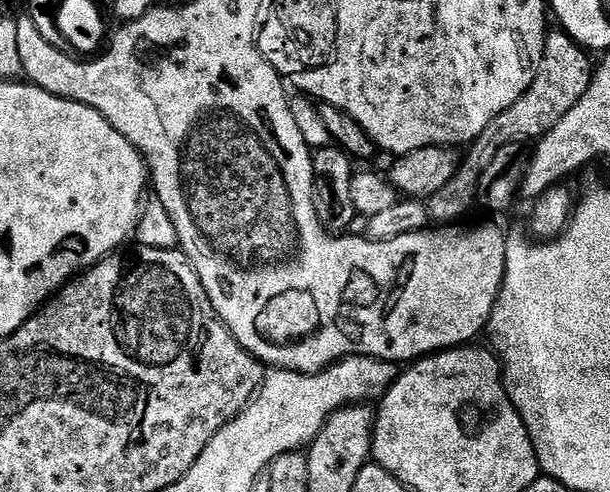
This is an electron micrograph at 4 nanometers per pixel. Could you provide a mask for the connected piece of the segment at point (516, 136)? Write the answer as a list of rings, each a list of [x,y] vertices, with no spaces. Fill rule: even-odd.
[[[563,32],[549,33],[544,40],[542,64],[534,76],[534,84],[530,84],[530,88],[526,88],[526,92],[522,92],[522,96],[518,96],[518,100],[514,100],[514,104],[510,104],[506,112],[486,124],[486,132],[482,132],[482,136],[475,138],[467,147],[468,155],[463,155],[454,180],[450,180],[450,184],[446,184],[442,192],[427,199],[428,217],[433,223],[459,223],[463,219],[460,217],[473,208],[479,178],[494,160],[498,150],[504,145],[535,143],[546,136],[546,132],[550,132],[550,128],[554,128],[554,124],[558,124],[558,120],[562,120],[562,116],[566,116],[566,112],[570,112],[570,108],[574,108],[578,100],[582,100],[582,96],[590,88],[594,73],[594,62],[588,58],[591,58],[589,51],[576,43],[570,35]]]

